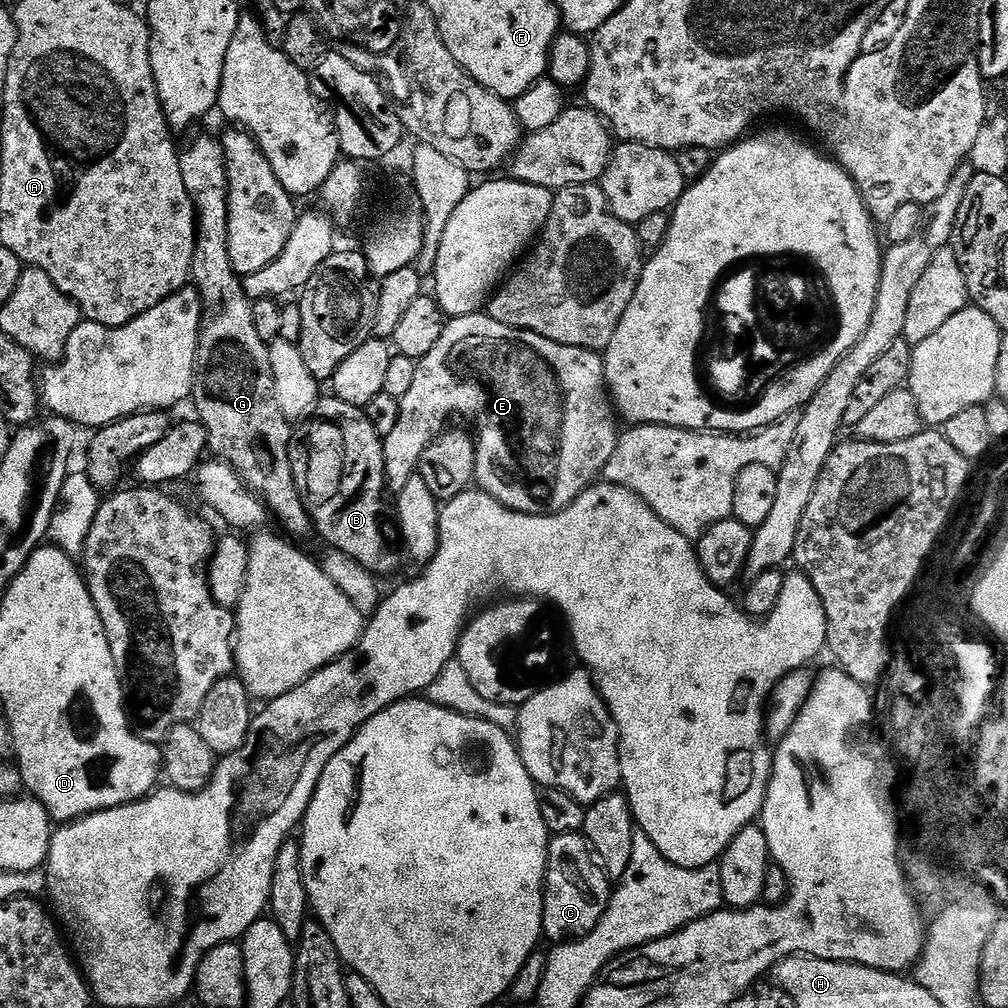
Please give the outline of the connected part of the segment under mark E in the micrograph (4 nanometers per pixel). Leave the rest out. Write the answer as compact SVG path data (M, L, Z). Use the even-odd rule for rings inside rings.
M487 314L475 316L453 316L447 321L442 330L442 338L434 345L434 350L418 361L414 370L414 382L410 391L400 401L398 423L389 436L383 437L384 442L384 482L387 491L399 494L402 486L410 482L410 478L417 475L416 467L420 461L422 450L430 446L440 433L449 427L452 416L461 416L472 423L471 431L474 433L476 445L476 474L474 484L479 491L485 492L510 510L530 514L531 516L552 516L561 512L578 499L586 489L601 479L606 462L610 462L610 454L614 454L614 446L618 435L618 416L614 411L612 397L608 394L608 384L604 380L604 357L599 351L578 346L562 346L558 342L550 342L550 338L542 338L542 334L534 334L526 330L518 330L510 326L502 326L502 322L494 322Z

